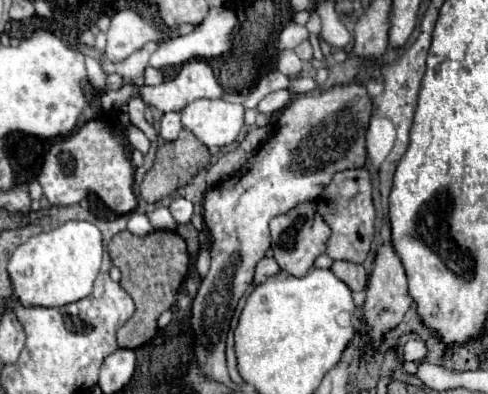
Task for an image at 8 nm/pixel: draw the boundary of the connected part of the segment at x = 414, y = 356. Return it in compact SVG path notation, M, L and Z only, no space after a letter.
M407 341L403 351L405 351L405 361L419 361L421 357L425 357L425 349L421 341Z

